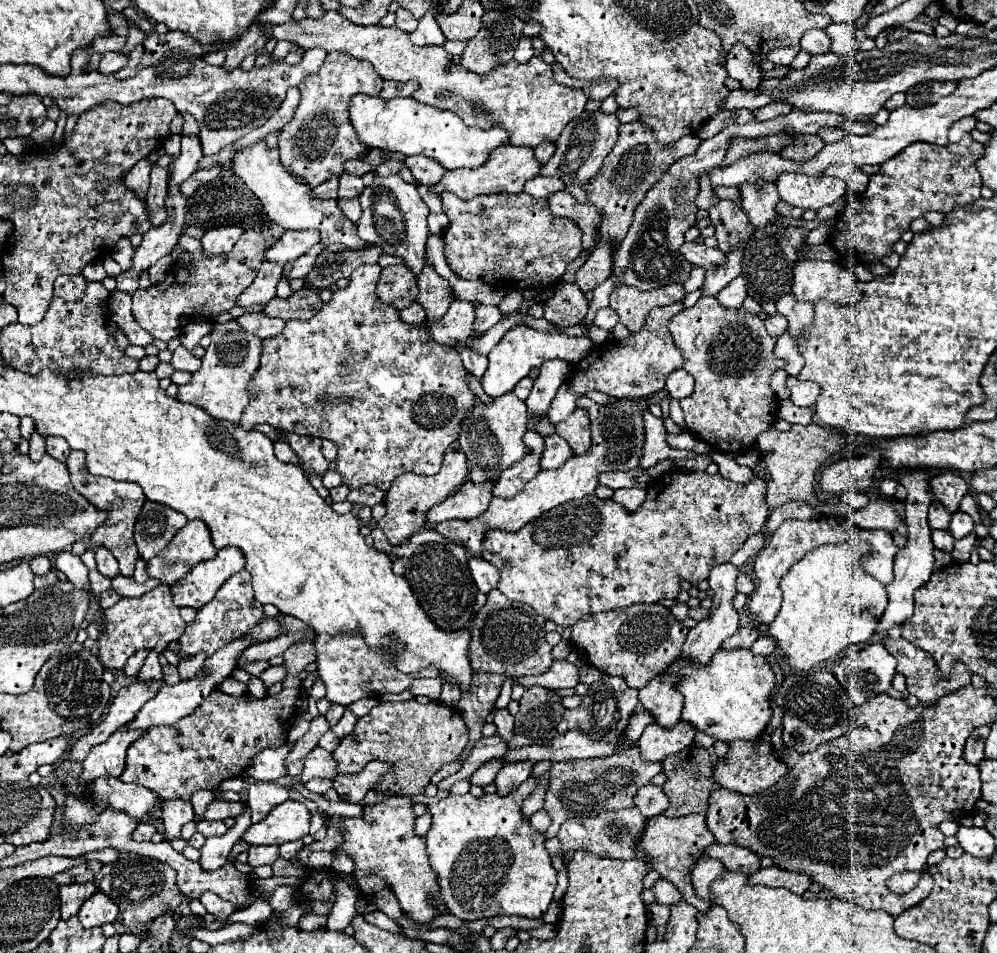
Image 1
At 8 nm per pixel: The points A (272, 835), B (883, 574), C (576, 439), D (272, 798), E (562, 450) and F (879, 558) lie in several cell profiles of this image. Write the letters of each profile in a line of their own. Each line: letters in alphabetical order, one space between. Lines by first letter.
A
B F
C
D
E

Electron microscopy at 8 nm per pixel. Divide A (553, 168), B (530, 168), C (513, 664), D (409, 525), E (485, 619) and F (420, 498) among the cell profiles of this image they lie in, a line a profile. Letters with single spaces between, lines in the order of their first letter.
A
B
C E
D F

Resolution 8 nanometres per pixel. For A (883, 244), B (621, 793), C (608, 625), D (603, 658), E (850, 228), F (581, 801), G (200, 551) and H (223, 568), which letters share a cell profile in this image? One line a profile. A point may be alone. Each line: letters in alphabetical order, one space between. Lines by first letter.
A E
B F
C D
G
H

